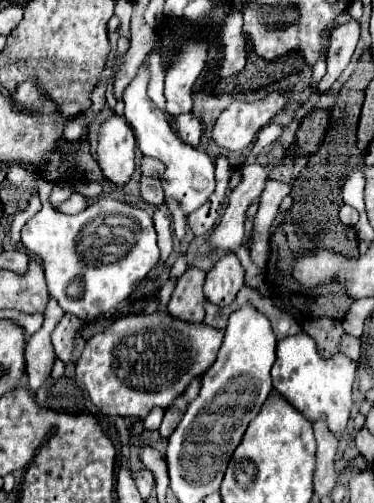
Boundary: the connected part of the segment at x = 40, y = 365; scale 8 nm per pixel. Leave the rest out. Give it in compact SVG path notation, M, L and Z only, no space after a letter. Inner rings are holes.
M51 299L49 305L47 305L47 311L45 311L43 327L27 339L27 349L25 349L27 379L29 379L29 387L33 391L43 387L45 379L51 377L53 363L57 359L53 343L51 343L51 333L57 327L59 319L63 319L63 315L65 315L63 309Z

